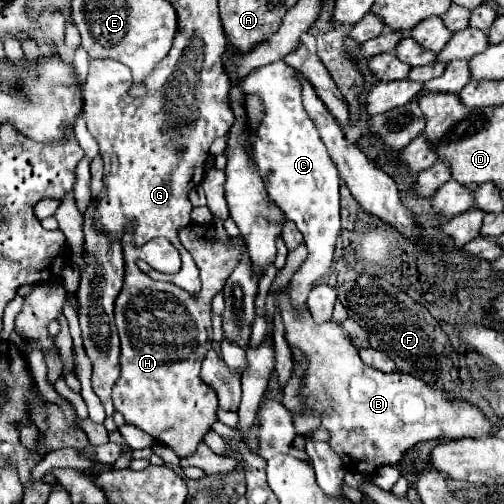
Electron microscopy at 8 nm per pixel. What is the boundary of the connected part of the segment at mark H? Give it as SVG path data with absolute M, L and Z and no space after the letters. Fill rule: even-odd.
M190 225L184 231L180 231L180 241L192 255L200 273L202 291L198 297L188 295L184 289L174 287L166 281L154 281L150 277L144 277L144 273L134 263L134 253L138 249L132 245L130 229L124 237L124 257L126 257L126 273L124 273L124 287L116 299L116 327L122 341L122 353L120 353L120 365L122 373L116 379L112 387L112 401L114 409L124 415L126 423L140 427L148 435L152 435L158 443L168 445L174 449L174 453L184 459L196 453L196 447L204 441L204 435L212 429L212 425L218 421L216 409L218 399L210 385L206 385L200 379L200 363L204 359L204 353L208 349L208 333L212 333L212 297L214 297L226 277L234 271L236 263L240 261L240 239L232 239L234 247L228 249L216 239L214 225Z

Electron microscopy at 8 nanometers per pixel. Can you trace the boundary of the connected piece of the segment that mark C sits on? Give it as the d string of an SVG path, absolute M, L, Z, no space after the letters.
M276 61L264 67L258 67L256 71L252 71L252 75L248 75L246 79L242 79L238 83L238 87L246 93L246 95L256 95L260 97L262 105L264 105L264 117L254 133L254 161L256 167L266 183L268 195L270 199L284 211L284 215L288 219L292 219L298 227L298 231L304 235L304 241L308 245L308 259L300 265L300 269L294 273L292 277L292 285L290 285L290 297L296 305L304 305L308 299L308 291L314 287L314 283L318 279L324 277L324 273L328 271L330 263L332 263L332 255L334 255L334 243L336 237L340 233L340 175L332 163L332 159L326 155L326 147L318 137L318 131L314 129L312 121L308 119L302 103L300 103L300 87L296 87L296 77L292 75L292 67L286 65L284 61Z

